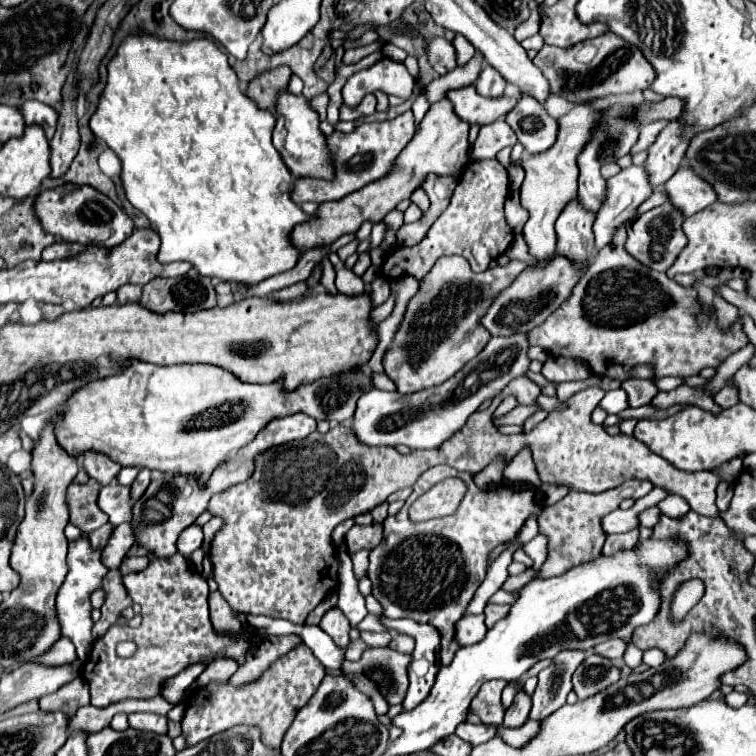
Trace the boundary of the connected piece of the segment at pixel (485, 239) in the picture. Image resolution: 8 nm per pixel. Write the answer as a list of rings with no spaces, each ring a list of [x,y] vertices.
[[[479,160],[471,162],[453,196],[447,210],[435,220],[427,236],[415,244],[415,246],[391,246],[385,254],[385,262],[381,266],[381,274],[389,280],[401,278],[401,276],[413,276],[417,282],[423,280],[423,276],[433,268],[433,264],[441,256],[459,254],[471,262],[473,272],[487,270],[489,262],[501,256],[509,244],[513,242],[513,230],[505,220],[503,204],[509,192],[509,176],[505,168],[497,160]]]

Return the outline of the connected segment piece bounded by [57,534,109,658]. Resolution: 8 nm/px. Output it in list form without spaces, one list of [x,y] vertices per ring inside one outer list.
[[[83,534],[79,540],[69,542],[67,564],[69,564],[69,574],[67,574],[67,578],[61,584],[59,594],[57,594],[57,614],[59,614],[63,636],[73,640],[79,658],[87,658],[89,648],[93,646],[93,636],[91,636],[91,628],[93,628],[93,620],[91,620],[91,610],[93,610],[91,608],[91,594],[101,588],[103,578],[109,572],[109,568],[101,562],[101,550],[95,550],[89,544],[87,534]]]

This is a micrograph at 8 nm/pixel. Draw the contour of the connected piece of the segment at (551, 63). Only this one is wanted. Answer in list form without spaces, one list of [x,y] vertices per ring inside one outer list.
[[[607,32],[605,36],[589,40],[593,46],[599,46],[599,52],[591,64],[581,64],[575,60],[575,54],[579,52],[581,44],[571,48],[555,48],[555,46],[543,46],[539,54],[533,58],[533,64],[545,70],[545,78],[551,82],[551,92],[557,96],[567,98],[569,102],[587,102],[595,98],[605,98],[609,94],[623,94],[623,92],[635,92],[645,90],[653,84],[657,78],[655,68],[645,60],[643,52],[637,50],[637,46],[617,38],[613,32]]]

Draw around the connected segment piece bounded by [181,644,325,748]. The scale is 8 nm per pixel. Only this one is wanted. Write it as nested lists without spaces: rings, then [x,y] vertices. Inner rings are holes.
[[[297,646],[289,654],[275,660],[257,680],[233,686],[225,682],[209,682],[205,688],[193,688],[187,696],[185,714],[181,720],[185,746],[195,746],[201,740],[211,738],[235,724],[257,724],[263,734],[263,742],[271,748],[279,748],[287,728],[295,720],[295,714],[309,702],[325,676],[325,666],[309,652],[307,646]]]

